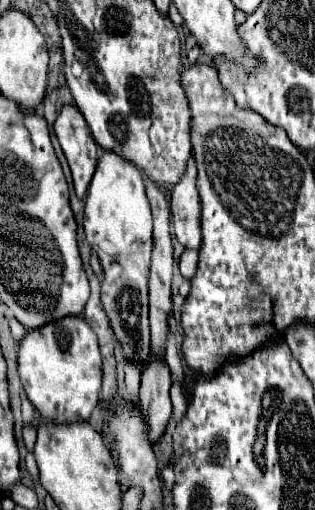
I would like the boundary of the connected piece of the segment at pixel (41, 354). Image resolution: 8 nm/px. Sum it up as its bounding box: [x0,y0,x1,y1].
[17,315,101,423]

